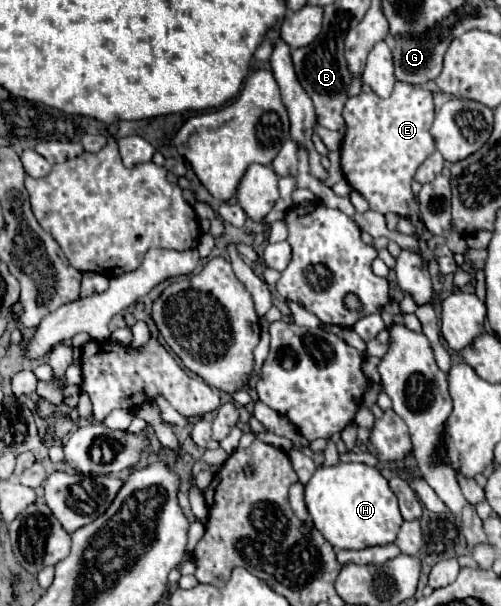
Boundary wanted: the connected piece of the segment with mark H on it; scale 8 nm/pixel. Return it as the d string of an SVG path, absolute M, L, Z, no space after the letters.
M340 462L330 468L320 466L306 484L304 496L314 528L320 530L336 550L362 550L392 544L404 522L388 480L374 466L358 462Z

